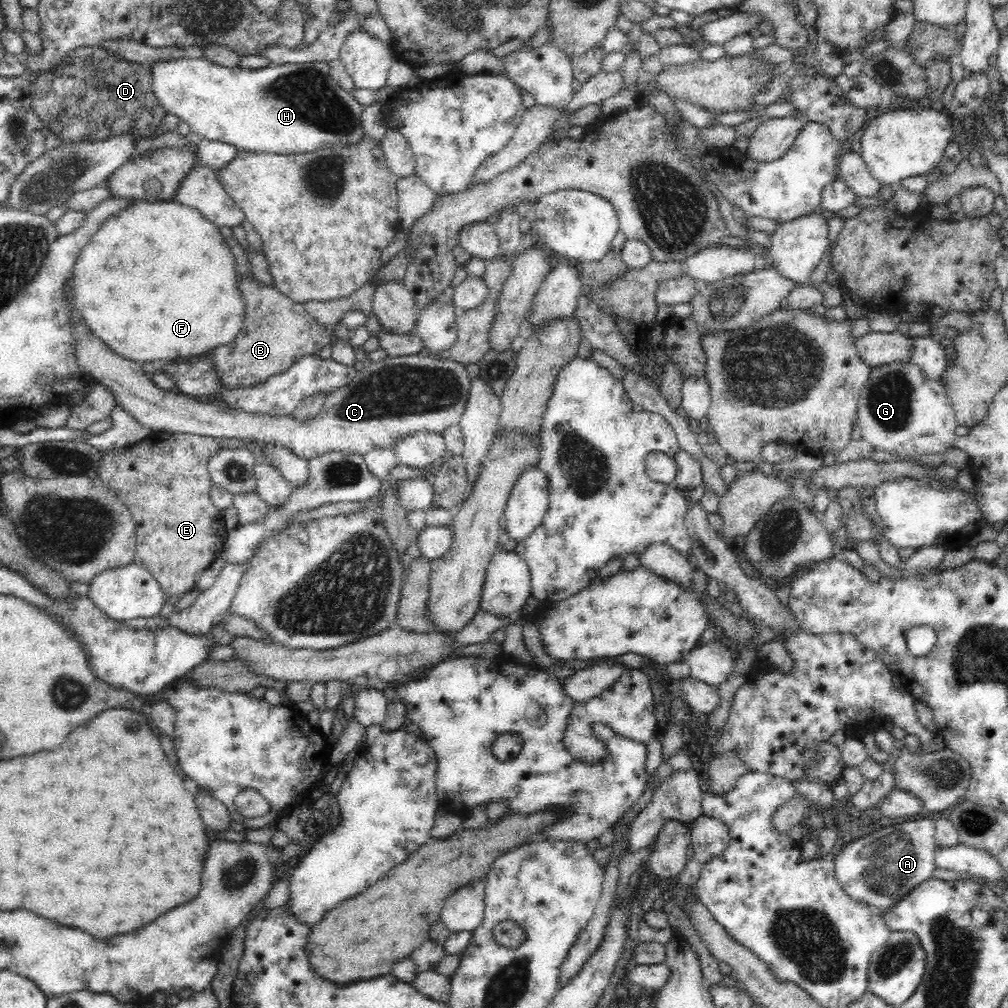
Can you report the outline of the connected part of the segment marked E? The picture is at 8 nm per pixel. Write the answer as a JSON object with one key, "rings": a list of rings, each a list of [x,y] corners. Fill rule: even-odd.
{"rings":[[[152,431],[148,434],[148,436],[145,436],[142,440],[139,440],[131,445],[132,446],[128,446],[128,448],[120,448],[120,450],[116,450],[116,452],[114,450],[100,452],[100,456],[102,457],[100,457],[100,460],[98,461],[97,476],[100,482],[104,486],[108,487],[123,502],[123,504],[127,506],[127,509],[133,516],[136,533],[133,563],[144,567],[159,582],[160,588],[167,598],[179,598],[196,587],[200,576],[202,576],[202,572],[204,572],[204,570],[206,570],[213,561],[220,559],[222,552],[224,552],[226,538],[228,538],[228,532],[226,530],[226,525],[224,524],[223,511],[218,510],[210,498],[210,492],[212,492],[212,486],[214,484],[210,478],[210,471],[208,471],[208,462],[210,462],[210,458],[214,457],[220,450],[223,449],[222,443],[220,443],[220,438],[213,436]]]}

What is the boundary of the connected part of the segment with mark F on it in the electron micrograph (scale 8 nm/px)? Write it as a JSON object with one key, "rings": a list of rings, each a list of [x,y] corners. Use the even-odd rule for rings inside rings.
{"rings":[[[174,201],[133,202],[130,206],[112,214],[102,223],[94,237],[80,250],[71,270],[71,298],[78,317],[87,326],[89,332],[99,338],[114,354],[142,365],[152,360],[172,360],[178,357],[193,357],[207,353],[209,350],[227,345],[238,332],[244,318],[244,303],[238,290],[238,275],[234,270],[234,258],[219,227],[208,221],[197,210]]]}

